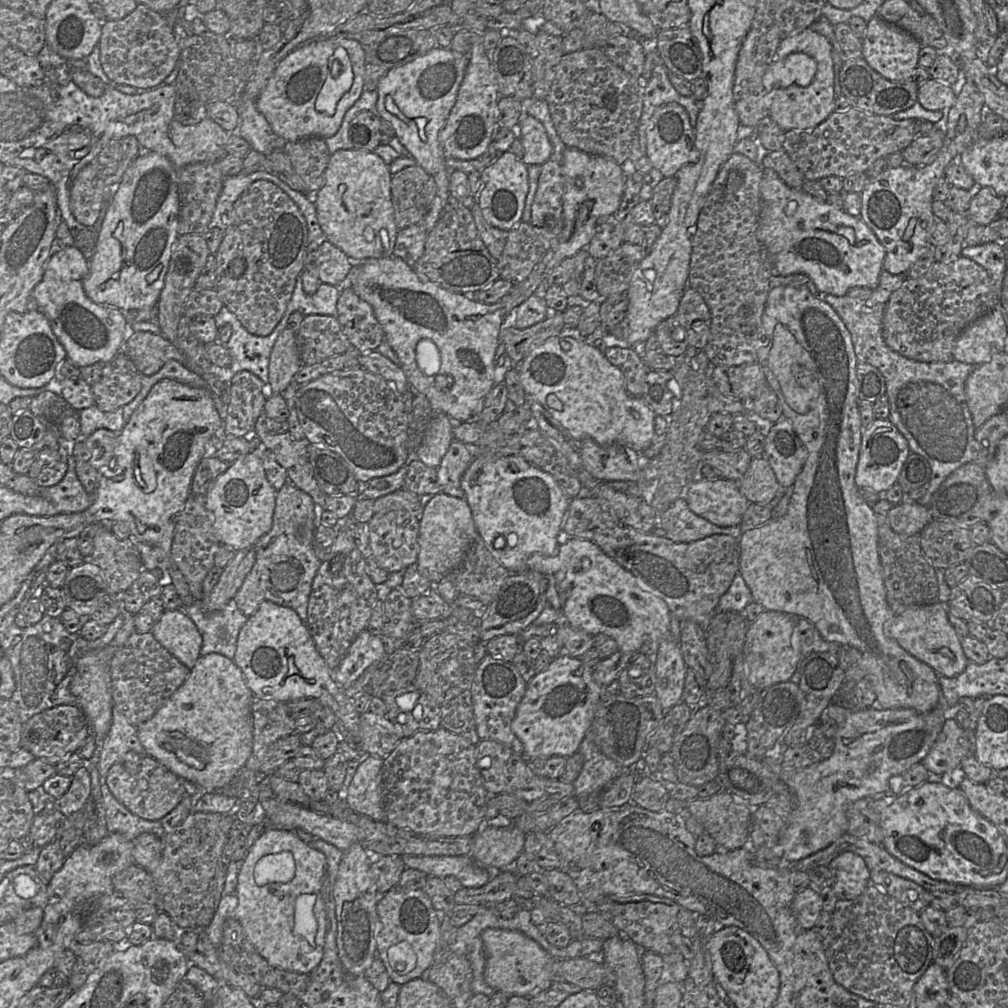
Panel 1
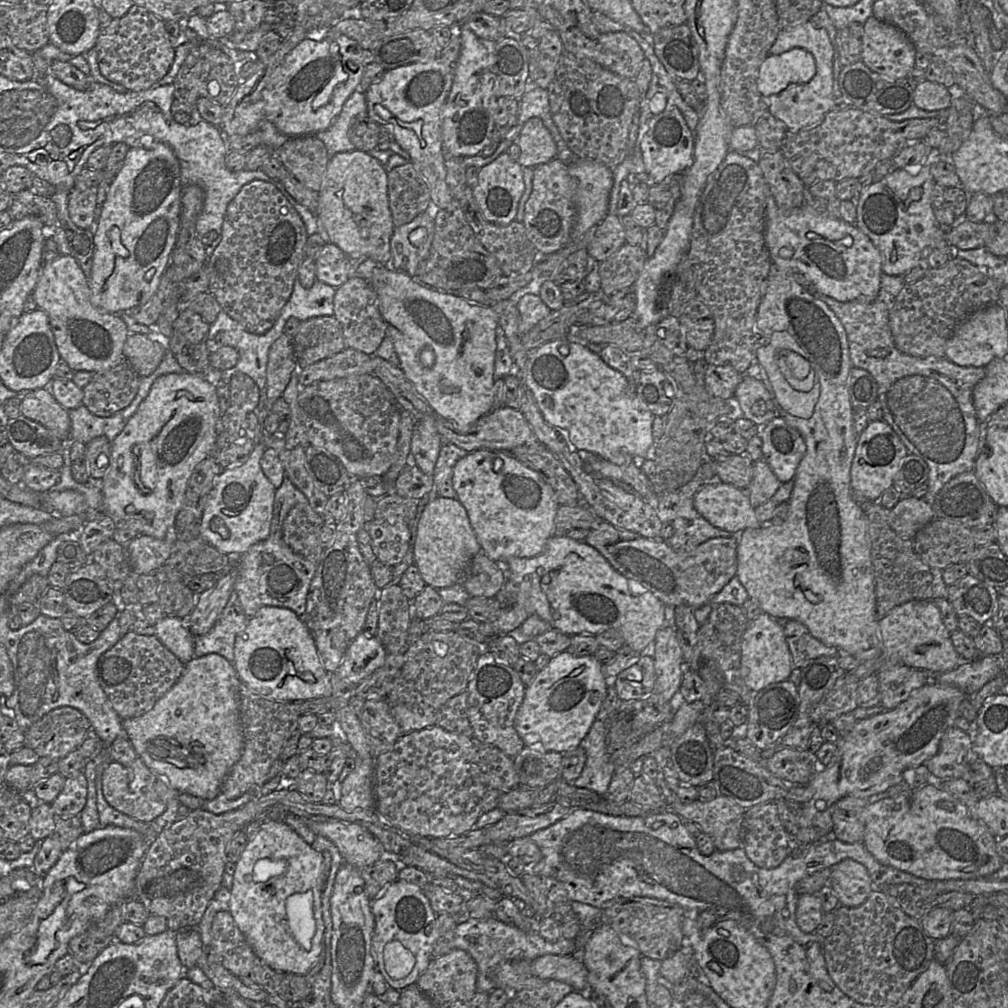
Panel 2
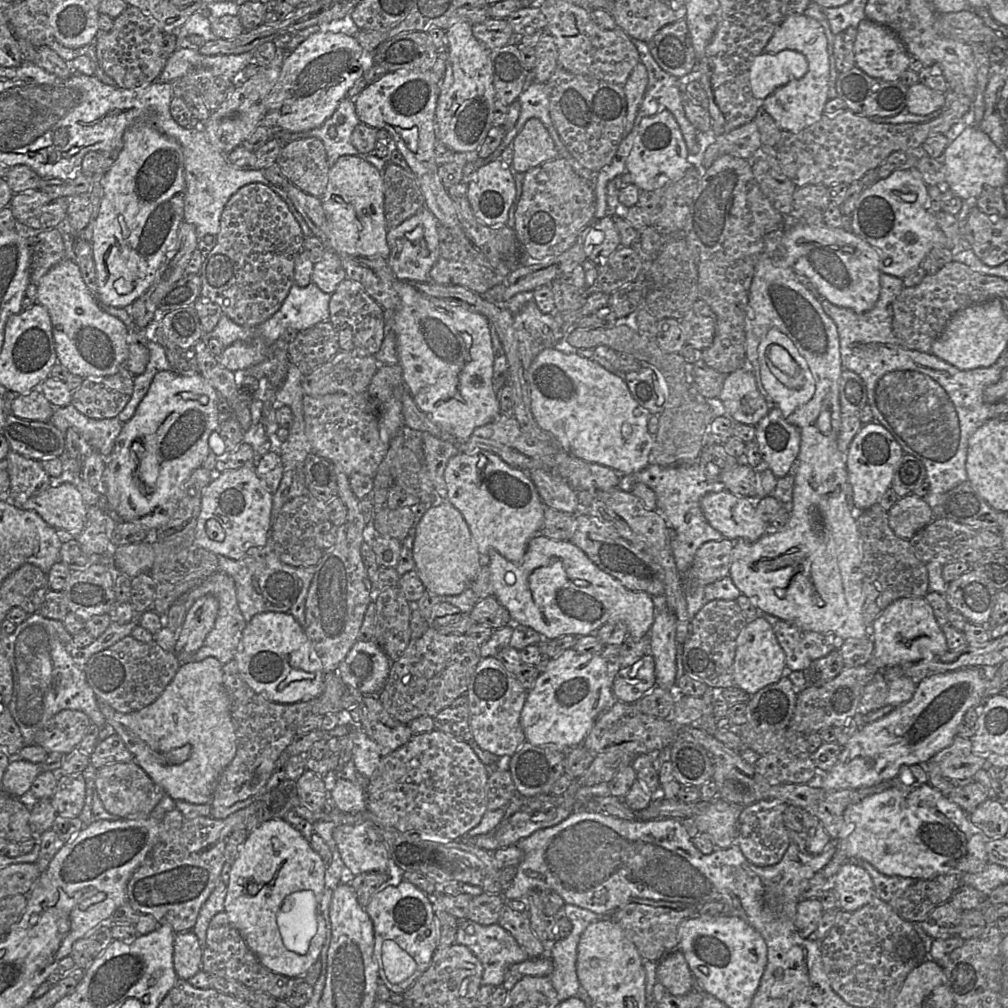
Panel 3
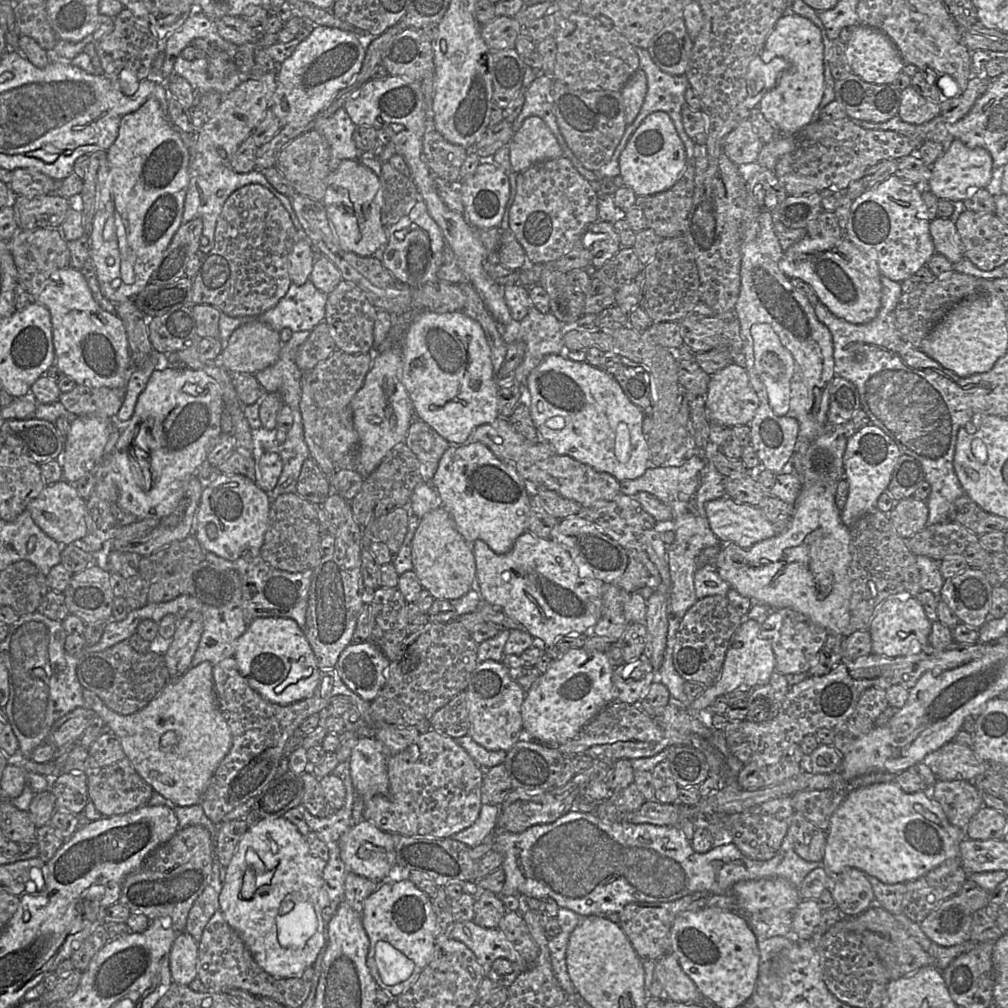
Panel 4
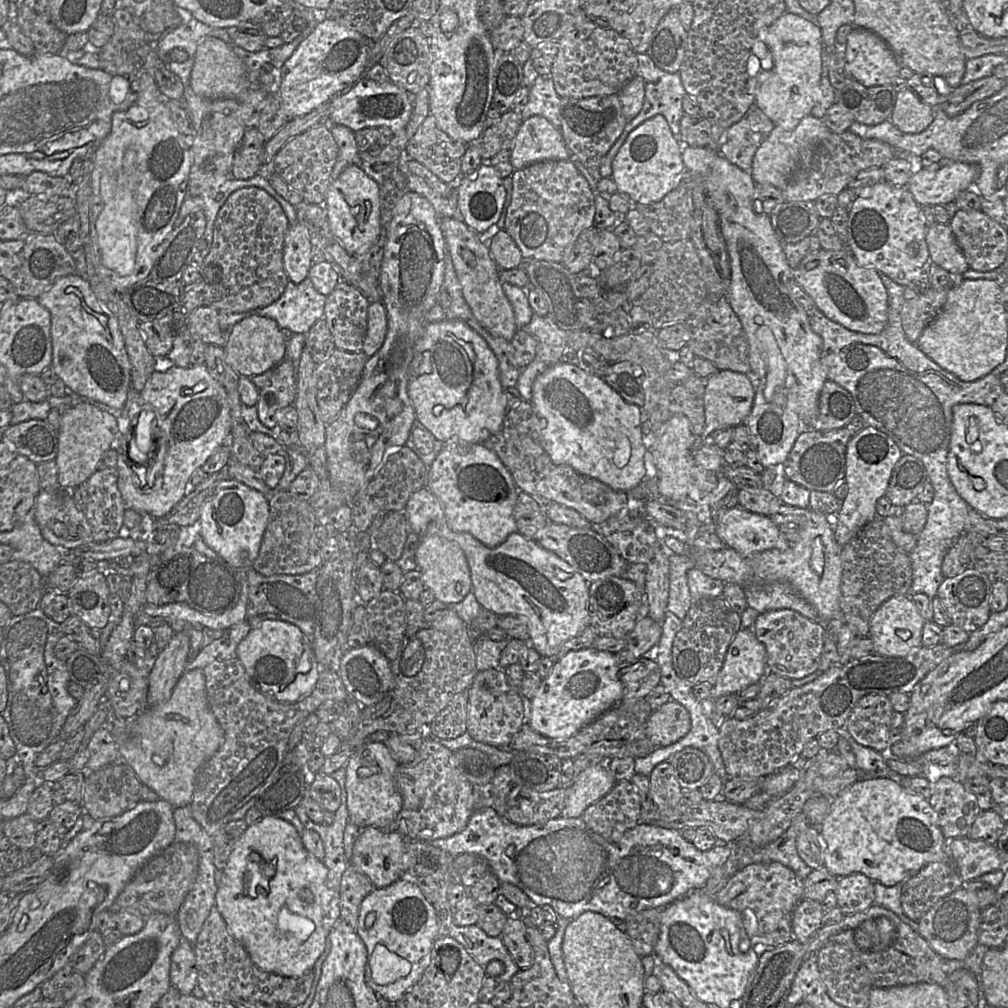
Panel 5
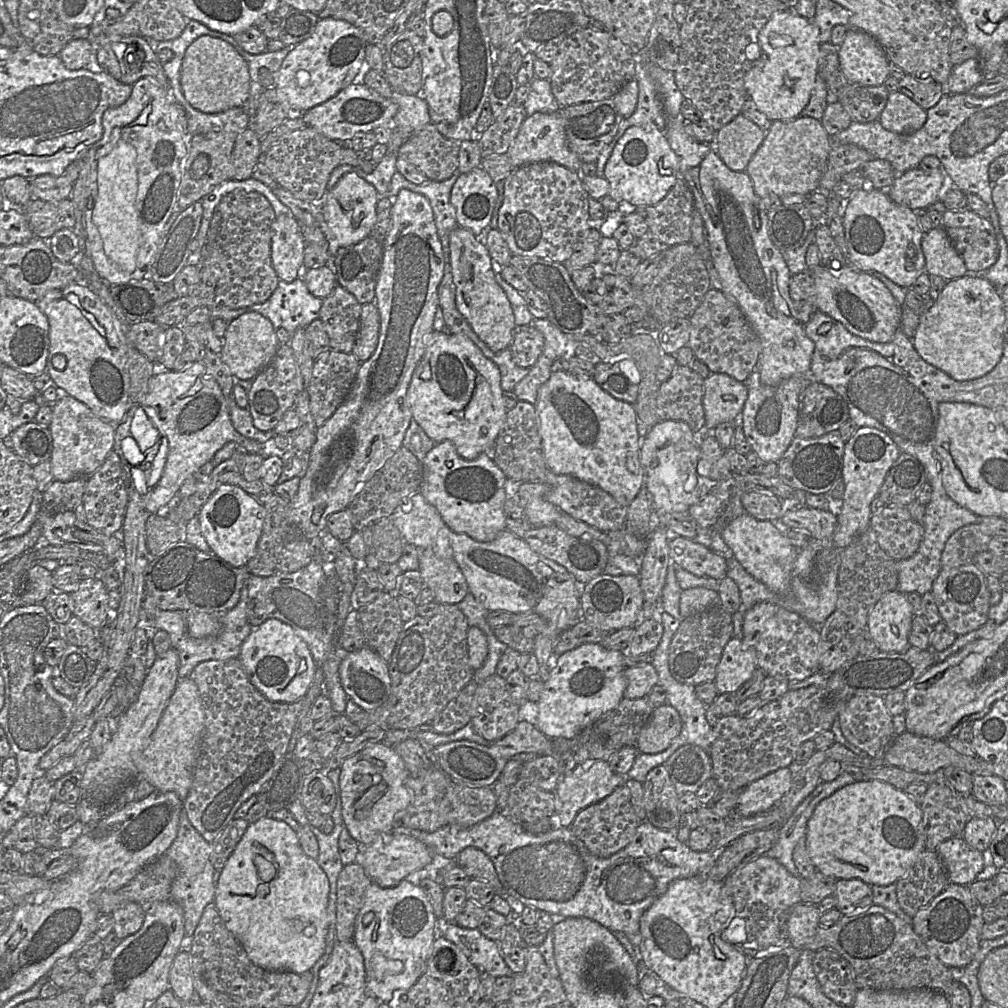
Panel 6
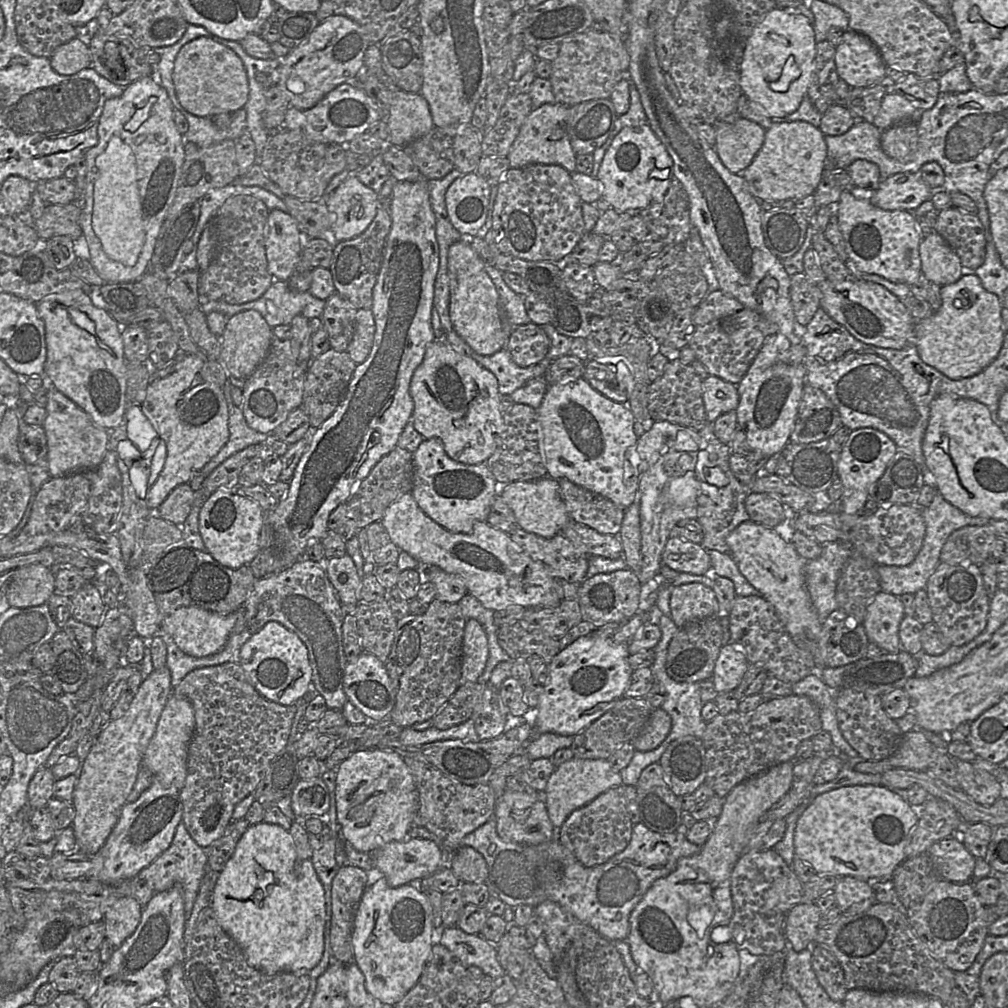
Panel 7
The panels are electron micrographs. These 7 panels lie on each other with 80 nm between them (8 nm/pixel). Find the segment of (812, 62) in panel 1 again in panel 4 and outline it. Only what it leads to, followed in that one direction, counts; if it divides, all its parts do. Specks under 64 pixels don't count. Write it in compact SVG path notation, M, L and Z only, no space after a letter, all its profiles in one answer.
M761 55L756 56L748 66L747 84L754 94L765 94L773 89L781 77L783 71L788 70L791 63L781 57L775 57L765 63Z

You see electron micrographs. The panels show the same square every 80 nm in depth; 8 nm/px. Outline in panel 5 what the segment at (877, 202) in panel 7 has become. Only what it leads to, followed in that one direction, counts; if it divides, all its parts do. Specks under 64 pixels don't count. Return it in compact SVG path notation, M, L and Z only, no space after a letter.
M942 158L914 173L906 184L920 205L945 205L955 202L963 191L979 193L975 182L981 168L976 163L965 163Z

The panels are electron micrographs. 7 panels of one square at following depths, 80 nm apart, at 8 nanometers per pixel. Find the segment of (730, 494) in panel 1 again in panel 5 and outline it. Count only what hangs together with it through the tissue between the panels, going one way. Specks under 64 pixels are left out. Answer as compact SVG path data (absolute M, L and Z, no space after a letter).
M740 505L720 514L716 533L727 547L743 556L773 548L785 551L791 547L770 517L750 512Z

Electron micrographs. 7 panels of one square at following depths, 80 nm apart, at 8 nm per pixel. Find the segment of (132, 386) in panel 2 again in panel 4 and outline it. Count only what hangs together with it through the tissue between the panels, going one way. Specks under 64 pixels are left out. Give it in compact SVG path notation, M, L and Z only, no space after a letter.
M76 384L69 392L61 393L59 402L76 416L116 418L126 395L126 386L120 388L88 387Z

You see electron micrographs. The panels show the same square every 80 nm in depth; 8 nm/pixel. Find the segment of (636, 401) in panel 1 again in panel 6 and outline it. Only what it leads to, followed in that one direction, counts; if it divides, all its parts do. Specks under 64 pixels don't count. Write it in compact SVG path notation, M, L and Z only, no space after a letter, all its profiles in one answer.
M558 370L539 388L535 407L543 454L549 470L558 475L573 476L596 485L626 507L636 498L644 485L644 470L642 468L642 472L630 472L627 460L633 459L637 467L642 467L640 447L644 437L640 437L638 433L637 413L633 404L611 396L593 377Z

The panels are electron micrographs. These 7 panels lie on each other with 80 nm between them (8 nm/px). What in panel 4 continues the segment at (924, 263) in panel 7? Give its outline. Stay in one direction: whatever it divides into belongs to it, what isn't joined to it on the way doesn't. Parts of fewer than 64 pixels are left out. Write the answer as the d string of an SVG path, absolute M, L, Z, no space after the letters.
M937 217L930 223L930 234L935 251L944 255L952 264L965 257L964 245L956 229L956 224L950 218Z

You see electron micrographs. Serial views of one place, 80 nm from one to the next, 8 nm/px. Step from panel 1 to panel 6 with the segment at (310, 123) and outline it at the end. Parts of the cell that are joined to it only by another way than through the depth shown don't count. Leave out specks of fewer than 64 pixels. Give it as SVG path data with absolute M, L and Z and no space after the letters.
M324 18L316 24L312 35L298 43L285 57L280 69L275 74L275 88L283 97L290 114L303 114L334 97L350 85L358 74L365 55L366 41L361 32L347 21Z

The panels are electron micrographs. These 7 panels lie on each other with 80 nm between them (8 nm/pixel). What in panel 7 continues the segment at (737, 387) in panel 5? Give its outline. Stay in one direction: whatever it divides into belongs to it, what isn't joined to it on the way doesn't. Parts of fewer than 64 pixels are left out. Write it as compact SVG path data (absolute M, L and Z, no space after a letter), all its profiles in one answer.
M709 375L702 382L706 418L713 423L720 415L736 410L739 403L737 385Z

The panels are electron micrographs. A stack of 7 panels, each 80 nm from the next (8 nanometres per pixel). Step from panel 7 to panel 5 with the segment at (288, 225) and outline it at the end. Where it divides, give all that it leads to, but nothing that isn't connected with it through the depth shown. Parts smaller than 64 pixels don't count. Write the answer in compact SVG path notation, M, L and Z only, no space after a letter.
M299 223L290 225L283 244L283 266L289 281L294 284L304 281L312 264L307 229Z

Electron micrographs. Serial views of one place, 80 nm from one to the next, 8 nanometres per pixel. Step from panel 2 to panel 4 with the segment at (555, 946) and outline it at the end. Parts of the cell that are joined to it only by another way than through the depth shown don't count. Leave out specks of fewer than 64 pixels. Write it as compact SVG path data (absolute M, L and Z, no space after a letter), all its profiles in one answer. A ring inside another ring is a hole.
M455 922L450 937L464 943L475 955L476 960L483 968L485 977L489 977L498 985L507 988L527 965L512 943L506 938L503 931L497 928L485 928L475 922ZM498 959L510 960L514 965L514 971L499 976L491 966Z

